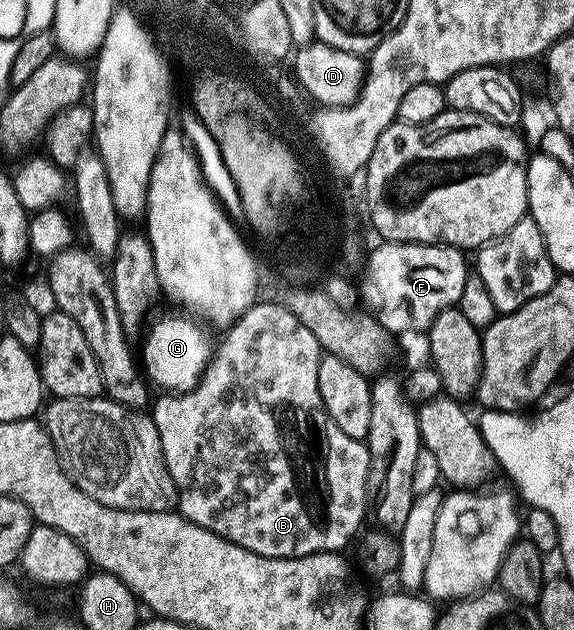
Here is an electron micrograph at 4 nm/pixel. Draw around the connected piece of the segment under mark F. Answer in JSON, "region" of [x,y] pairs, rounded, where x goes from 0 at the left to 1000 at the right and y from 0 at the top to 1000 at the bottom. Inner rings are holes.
{"region":[[[662,384],[648,400],[648,451],[655,456],[655,476],[662,481],[659,506],[674,529],[737,529],[756,511],[772,489],[800,484],[805,454],[819,437],[819,419],[808,414],[810,402],[798,394],[763,387],[699,387],[695,384]]]}

